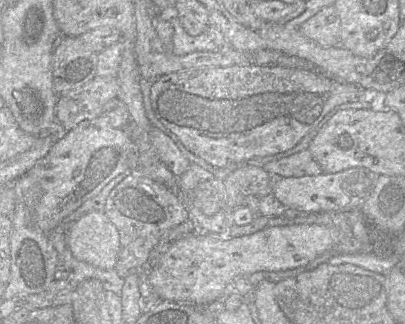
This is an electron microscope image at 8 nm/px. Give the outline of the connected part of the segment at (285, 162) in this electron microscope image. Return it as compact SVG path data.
M309 149L269 162L263 168L272 176L281 177L313 176L323 173L321 166L314 160Z

